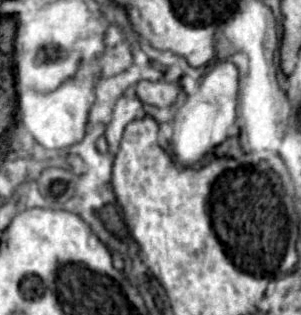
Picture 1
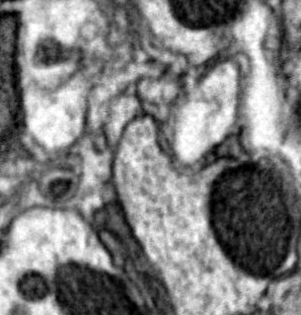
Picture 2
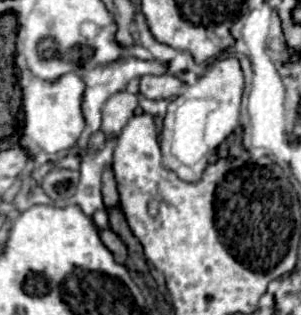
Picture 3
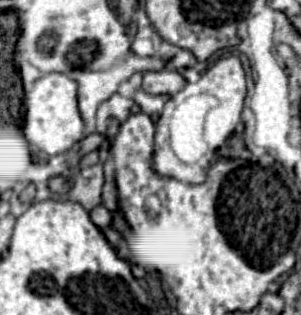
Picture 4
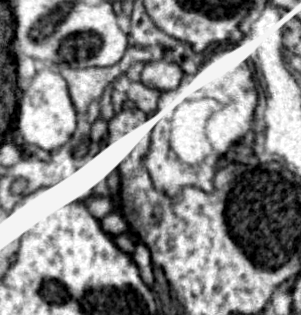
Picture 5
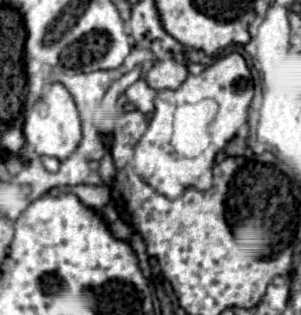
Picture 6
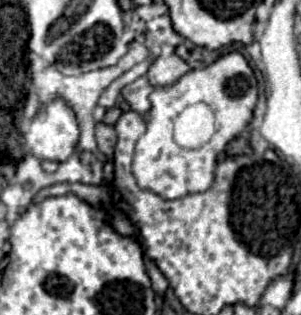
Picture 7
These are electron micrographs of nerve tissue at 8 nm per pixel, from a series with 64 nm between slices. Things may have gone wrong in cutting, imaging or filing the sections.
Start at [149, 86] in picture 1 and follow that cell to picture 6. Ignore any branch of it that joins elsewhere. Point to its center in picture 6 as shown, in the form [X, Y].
[166, 74]

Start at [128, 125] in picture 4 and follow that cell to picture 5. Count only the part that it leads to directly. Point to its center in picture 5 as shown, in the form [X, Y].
[226, 252]

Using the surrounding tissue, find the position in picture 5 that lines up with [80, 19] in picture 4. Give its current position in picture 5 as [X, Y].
[75, 13]

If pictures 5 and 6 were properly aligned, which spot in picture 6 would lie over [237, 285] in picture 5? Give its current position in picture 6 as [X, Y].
[232, 280]

